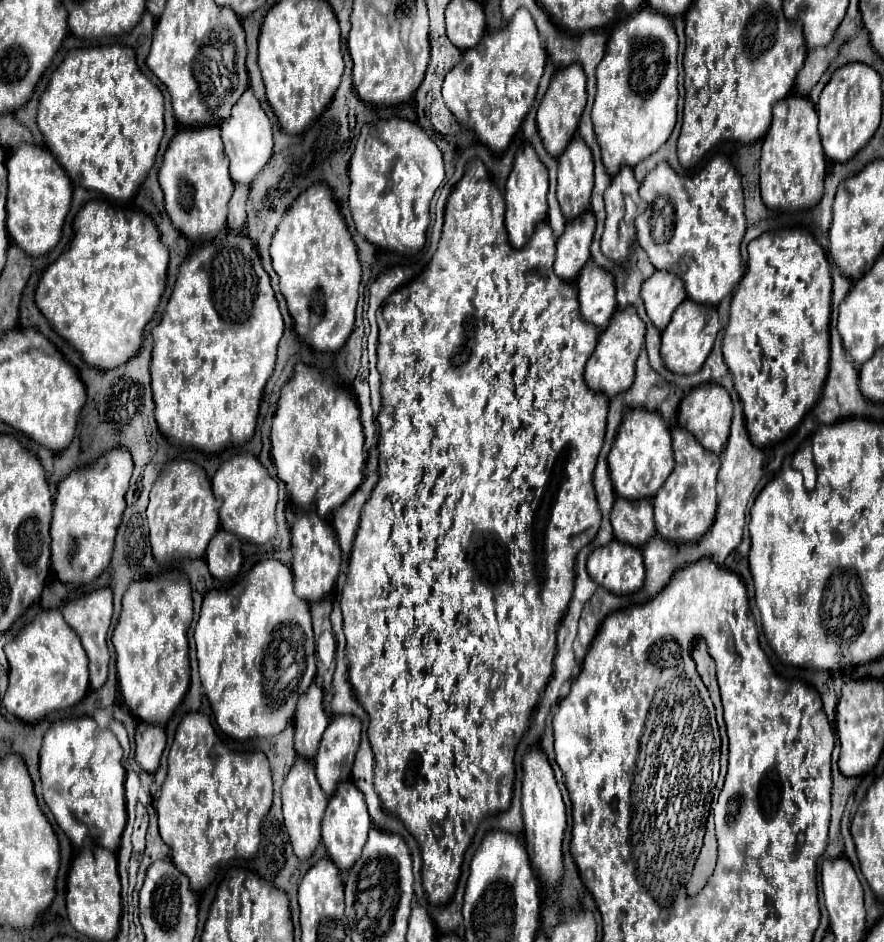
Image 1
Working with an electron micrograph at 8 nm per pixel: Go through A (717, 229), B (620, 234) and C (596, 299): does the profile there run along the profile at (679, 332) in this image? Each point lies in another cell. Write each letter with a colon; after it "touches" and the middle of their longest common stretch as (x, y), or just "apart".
A: touches (701, 304)
B: apart
C: apart

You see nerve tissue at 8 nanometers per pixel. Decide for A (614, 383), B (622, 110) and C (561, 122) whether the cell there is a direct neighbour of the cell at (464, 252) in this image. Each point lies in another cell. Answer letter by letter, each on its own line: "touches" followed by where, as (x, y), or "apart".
A: touches (584, 370)
B: apart
C: apart

